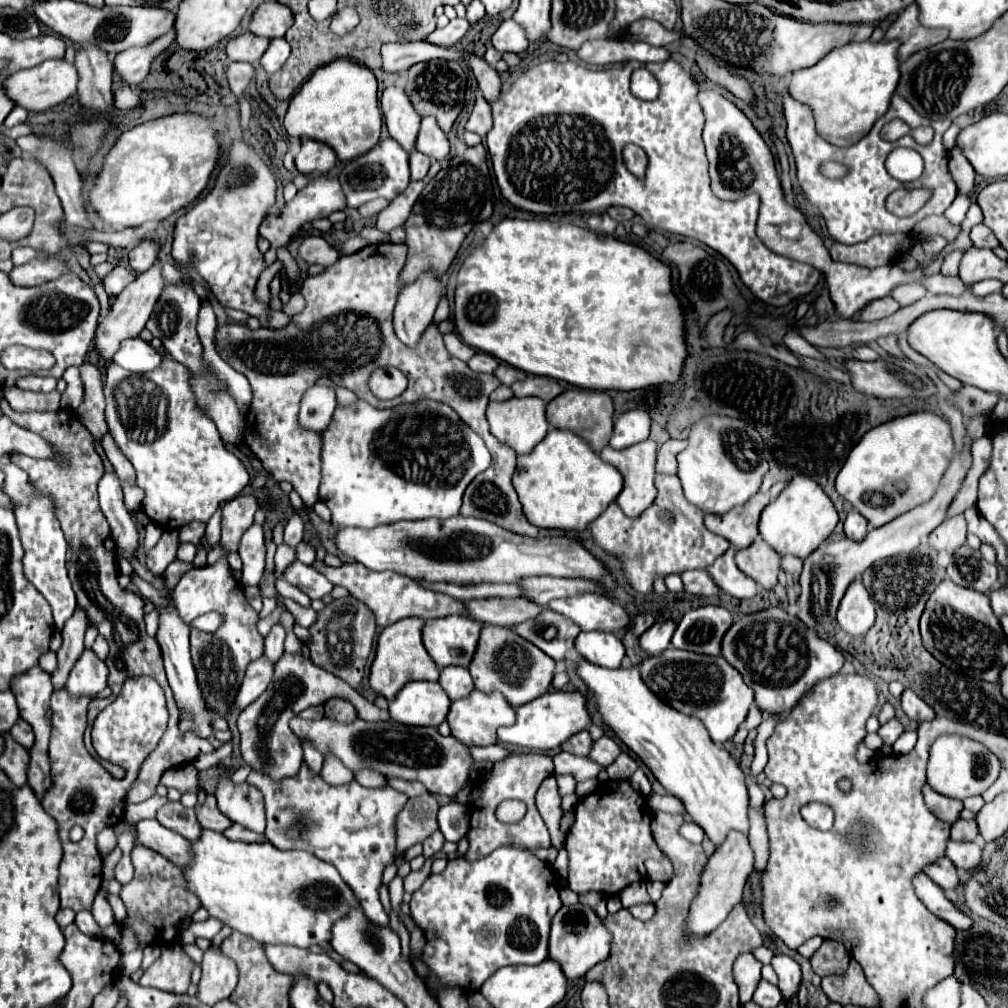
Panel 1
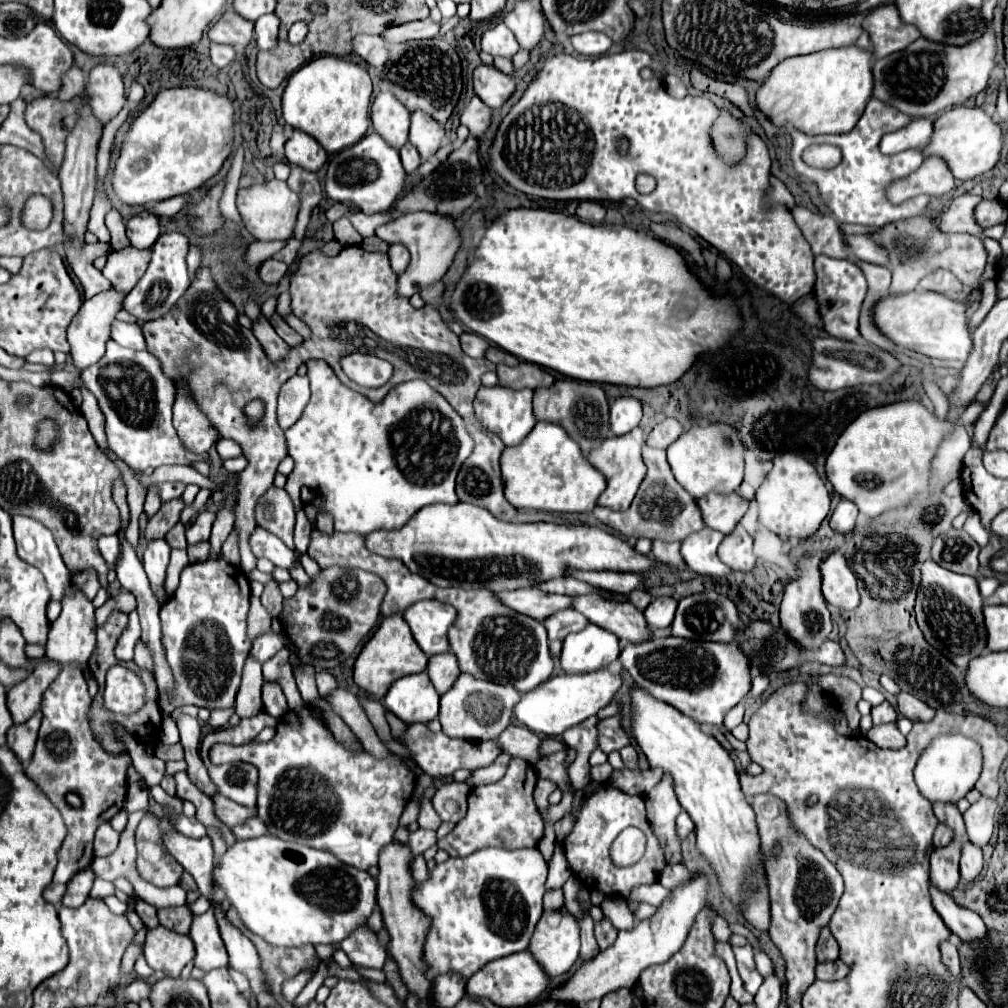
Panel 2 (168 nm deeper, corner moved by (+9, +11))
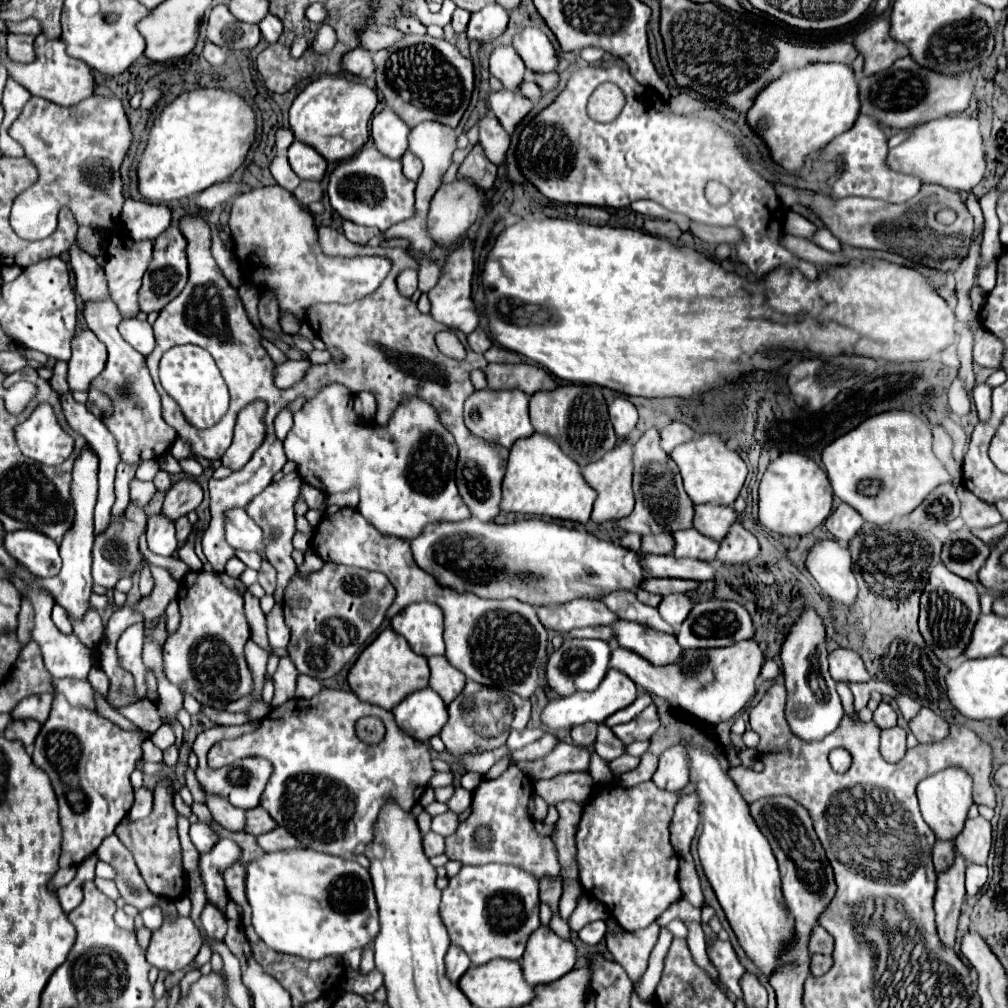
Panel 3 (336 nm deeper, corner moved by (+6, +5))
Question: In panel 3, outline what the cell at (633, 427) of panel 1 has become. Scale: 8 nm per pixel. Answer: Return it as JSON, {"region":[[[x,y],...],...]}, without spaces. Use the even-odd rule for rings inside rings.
{"region":[[[614,398],[614,402],[608,406],[608,412],[610,412],[610,420],[614,424],[614,430],[620,438],[626,438],[636,422],[638,422],[638,412],[636,412],[636,406],[628,400],[628,398]]]}

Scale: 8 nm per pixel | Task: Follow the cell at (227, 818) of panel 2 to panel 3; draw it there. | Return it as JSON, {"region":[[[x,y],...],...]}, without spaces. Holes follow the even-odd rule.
{"region":[[[262,806],[246,812],[246,832],[248,834],[260,836],[264,832],[270,832],[272,828],[278,828],[278,824],[272,820],[272,816],[268,816],[268,812]]]}

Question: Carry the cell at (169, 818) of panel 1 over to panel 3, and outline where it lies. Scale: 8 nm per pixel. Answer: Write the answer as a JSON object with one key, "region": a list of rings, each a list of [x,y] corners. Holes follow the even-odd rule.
{"region":[[[196,822],[196,824],[190,826],[190,838],[192,838],[192,842],[194,842],[194,846],[200,854],[210,852],[214,848],[214,844],[220,840],[220,836],[216,836],[212,832],[212,828],[208,828],[202,822]]]}

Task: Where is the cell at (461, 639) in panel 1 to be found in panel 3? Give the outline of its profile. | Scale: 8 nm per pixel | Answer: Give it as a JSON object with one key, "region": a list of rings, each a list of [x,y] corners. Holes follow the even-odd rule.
{"region":[[[418,602],[398,612],[392,618],[390,628],[396,634],[404,636],[416,654],[430,658],[436,654],[444,654],[442,618],[442,610],[436,608],[436,604]]]}

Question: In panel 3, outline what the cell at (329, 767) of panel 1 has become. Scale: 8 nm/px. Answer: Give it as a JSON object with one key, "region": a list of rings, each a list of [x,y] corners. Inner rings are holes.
{"region":[[[248,590],[243,595],[245,614],[250,628],[250,638],[268,654],[272,654],[272,649],[268,645],[266,618],[261,610],[260,601]]]}

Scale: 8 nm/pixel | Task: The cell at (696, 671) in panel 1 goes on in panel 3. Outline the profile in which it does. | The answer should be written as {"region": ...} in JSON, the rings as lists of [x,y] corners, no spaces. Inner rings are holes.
{"region":[[[746,640],[746,642],[736,642],[732,646],[726,648],[708,648],[708,650],[686,650],[684,652],[684,660],[680,664],[670,664],[670,666],[654,666],[648,660],[644,660],[642,656],[634,654],[628,648],[622,646],[612,646],[612,656],[610,656],[610,668],[616,668],[624,674],[628,674],[638,686],[642,686],[646,692],[656,694],[666,698],[668,702],[680,706],[682,710],[686,710],[688,714],[696,716],[698,720],[704,720],[708,724],[718,724],[724,720],[734,718],[754,696],[756,692],[756,678],[760,674],[760,668],[764,664],[764,654],[760,650],[760,646],[756,644],[756,640]]]}

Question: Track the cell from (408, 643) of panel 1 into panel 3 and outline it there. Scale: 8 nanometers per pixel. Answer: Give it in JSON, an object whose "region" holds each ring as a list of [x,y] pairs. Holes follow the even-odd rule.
{"region":[[[386,628],[358,656],[358,660],[350,668],[348,684],[360,700],[376,704],[384,710],[392,710],[396,704],[400,704],[400,700],[404,700],[404,696],[428,686],[428,676],[430,676],[430,670],[428,670],[426,658],[414,654],[402,636]]]}

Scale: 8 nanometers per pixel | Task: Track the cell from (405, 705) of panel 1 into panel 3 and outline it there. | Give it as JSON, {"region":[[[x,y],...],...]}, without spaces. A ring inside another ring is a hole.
{"region":[[[422,688],[406,696],[392,710],[392,714],[400,730],[420,742],[436,736],[448,722],[448,712],[442,698],[430,688]]]}

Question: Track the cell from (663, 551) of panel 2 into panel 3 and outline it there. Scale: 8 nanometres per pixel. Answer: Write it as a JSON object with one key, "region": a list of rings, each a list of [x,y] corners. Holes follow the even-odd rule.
{"region":[[[668,532],[642,536],[642,552],[646,554],[670,554],[672,548],[674,548],[674,538]]]}

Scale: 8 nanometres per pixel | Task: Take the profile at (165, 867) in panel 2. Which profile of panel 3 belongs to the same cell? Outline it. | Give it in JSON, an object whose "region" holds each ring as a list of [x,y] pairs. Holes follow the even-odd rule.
{"region":[[[162,778],[154,788],[154,808],[150,816],[136,820],[128,826],[118,826],[116,834],[122,840],[122,844],[134,854],[136,866],[140,868],[140,874],[148,886],[148,890],[160,898],[176,900],[184,894],[186,882],[184,882],[184,870],[182,870],[182,850],[176,830],[176,818],[178,812],[172,802],[174,788],[168,778]]]}

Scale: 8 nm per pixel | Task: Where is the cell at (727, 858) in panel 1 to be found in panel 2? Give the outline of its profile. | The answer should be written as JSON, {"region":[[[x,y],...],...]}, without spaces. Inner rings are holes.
{"region":[[[707,876],[683,882],[681,886],[671,890],[671,898],[667,898],[651,918],[637,922],[633,930],[621,930],[617,936],[617,942],[611,948],[607,948],[605,952],[599,952],[591,962],[581,966],[565,986],[557,988],[551,994],[551,998],[569,1002],[569,1004],[579,1004],[579,1002],[603,998],[605,994],[619,990],[619,988],[633,988],[639,974],[645,968],[663,964],[677,950],[681,950],[697,914],[707,906],[707,894],[709,894]]]}

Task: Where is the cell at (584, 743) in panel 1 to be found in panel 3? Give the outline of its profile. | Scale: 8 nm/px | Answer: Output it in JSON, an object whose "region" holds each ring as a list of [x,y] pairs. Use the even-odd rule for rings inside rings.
{"region":[[[600,724],[598,736],[596,736],[596,742],[594,742],[594,750],[602,760],[610,762],[610,760],[622,756],[626,752],[626,746],[620,744],[620,740],[616,740],[616,736],[610,732],[610,728],[606,724]]]}

